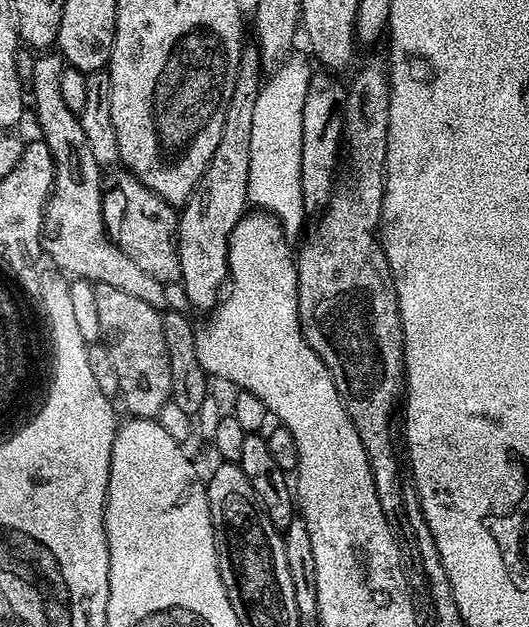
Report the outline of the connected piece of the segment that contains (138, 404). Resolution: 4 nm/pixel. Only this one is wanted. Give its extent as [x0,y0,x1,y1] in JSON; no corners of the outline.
[94,284,172,418]

